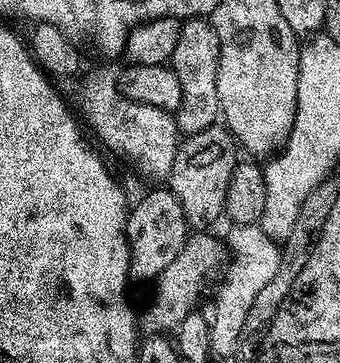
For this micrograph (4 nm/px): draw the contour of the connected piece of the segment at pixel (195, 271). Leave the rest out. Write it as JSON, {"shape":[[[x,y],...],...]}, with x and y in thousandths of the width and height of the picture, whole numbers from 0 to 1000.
{"shape":[[[582,639],[541,672],[541,683],[518,705],[518,716],[506,716],[506,727],[494,727],[494,738],[482,738],[482,749],[471,749],[462,766],[450,769],[453,813],[426,835],[424,851],[412,865],[412,909],[421,923],[441,926],[441,904],[465,904],[471,898],[471,926],[491,923],[488,898],[497,912],[509,912],[518,898],[521,871],[544,871],[574,851],[571,843],[582,832],[582,807],[594,799],[594,785],[606,777],[606,744],[618,744],[653,711],[653,689],[615,656],[615,642]]]}

